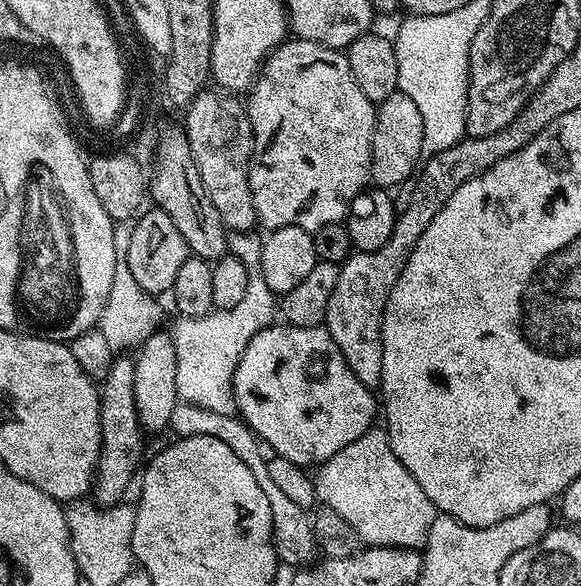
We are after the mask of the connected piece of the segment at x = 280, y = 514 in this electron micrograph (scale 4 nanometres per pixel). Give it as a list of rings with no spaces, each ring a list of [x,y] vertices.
[[[210,412],[204,415],[202,436],[213,436],[214,438],[218,438],[218,442],[226,442],[226,446],[230,446],[230,450],[234,450],[234,454],[238,454],[238,458],[242,458],[242,462],[246,462],[246,466],[250,470],[250,474],[254,474],[258,486],[262,486],[262,494],[266,494],[266,498],[270,502],[272,544],[276,548],[277,561],[279,561],[281,565],[311,565],[318,556],[315,536],[312,533],[312,520],[305,508],[297,506],[297,504],[287,497],[287,495],[279,489],[278,485],[271,480],[268,460],[266,456],[260,453],[260,448],[262,449],[260,437],[240,419],[239,415]]]

